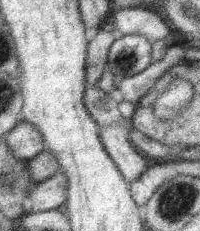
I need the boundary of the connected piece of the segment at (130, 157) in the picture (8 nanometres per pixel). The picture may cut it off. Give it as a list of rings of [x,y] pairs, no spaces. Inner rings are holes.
[[[121,124],[103,126],[99,130],[99,140],[109,158],[113,160],[113,164],[117,166],[117,170],[121,172],[121,176],[127,180],[127,184],[139,180],[139,176],[147,170],[145,166],[147,158],[137,152],[135,144],[129,140],[129,132],[125,130],[125,126]]]

